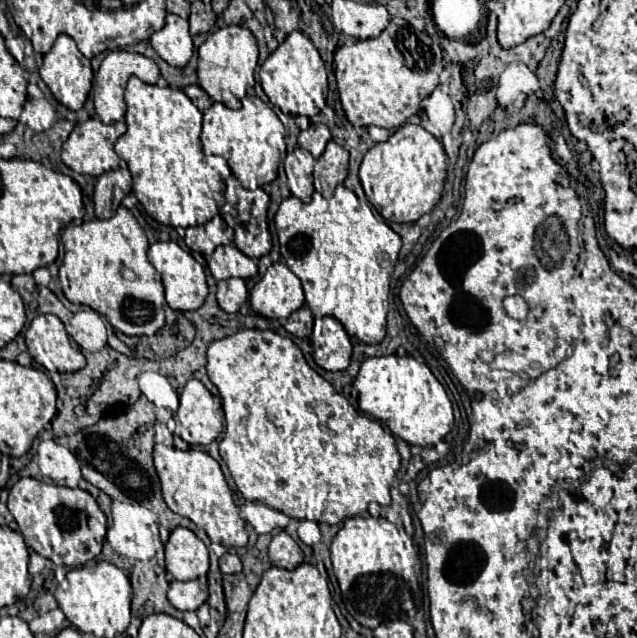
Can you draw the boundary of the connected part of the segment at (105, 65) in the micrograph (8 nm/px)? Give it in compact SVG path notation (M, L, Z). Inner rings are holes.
M125 50L109 52L107 58L101 62L101 66L94 76L92 90L95 110L105 124L115 124L125 118L127 106L123 102L123 92L125 92L127 80L131 76L137 76L139 80L143 80L147 84L157 84L157 80L161 78L161 72L159 72L159 66L151 58L147 58L143 54L135 54L135 52L125 52Z

